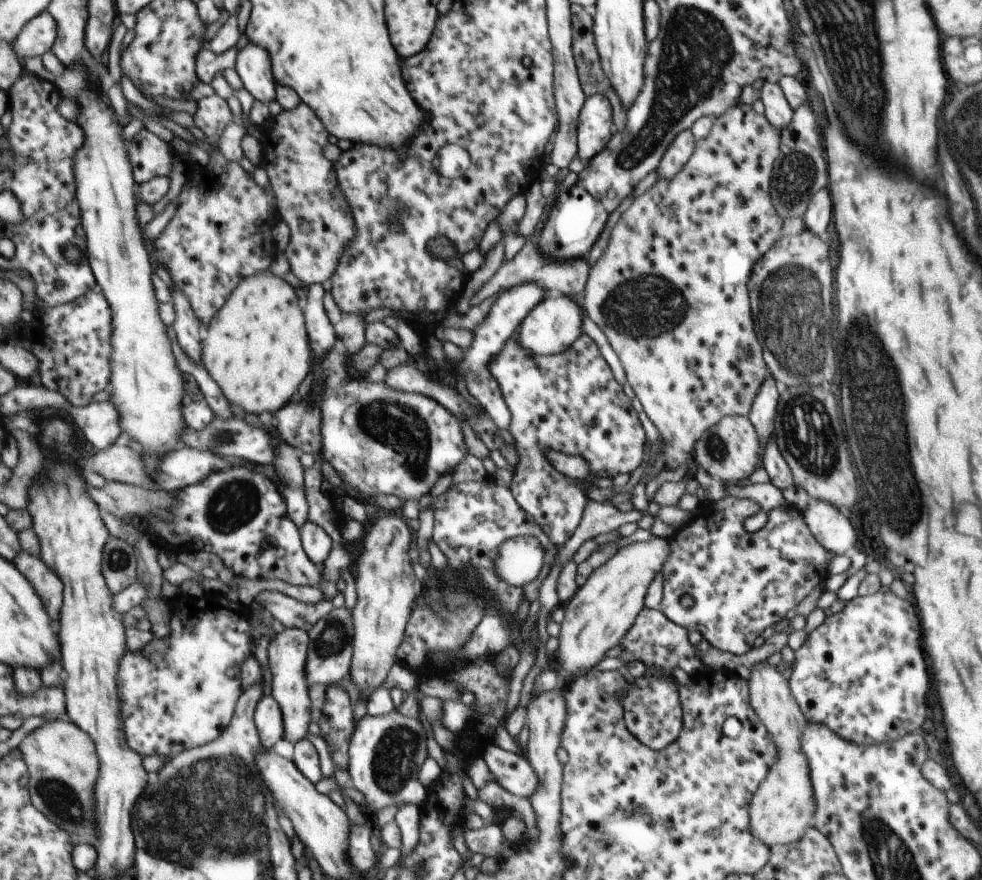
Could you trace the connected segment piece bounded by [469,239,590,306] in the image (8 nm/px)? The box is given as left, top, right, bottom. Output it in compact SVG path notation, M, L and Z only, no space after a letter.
M528 239L525 244L519 248L514 258L511 258L511 260L502 260L495 274L473 294L469 304L471 306L479 305L483 300L497 294L499 290L509 289L514 285L525 282L539 284L544 287L545 290L555 292L556 295L560 294L569 297L573 296L573 294L577 294L581 297L590 273L590 266L587 266L587 264L586 257L574 258L573 262L555 262L555 260L548 259L537 250L537 243L535 241L531 242L531 240Z

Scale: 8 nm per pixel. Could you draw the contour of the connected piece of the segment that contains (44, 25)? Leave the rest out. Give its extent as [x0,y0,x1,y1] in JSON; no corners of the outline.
[14,10,58,60]

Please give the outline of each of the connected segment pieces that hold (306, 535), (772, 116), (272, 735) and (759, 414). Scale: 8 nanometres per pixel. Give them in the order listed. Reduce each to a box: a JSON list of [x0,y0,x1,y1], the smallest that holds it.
[[301,520,334,568],[759,81,792,131],[255,694,284,748],[746,377,778,448]]

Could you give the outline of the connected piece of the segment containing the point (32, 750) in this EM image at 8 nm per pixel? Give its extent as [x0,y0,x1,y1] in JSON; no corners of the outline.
[18,719,99,844]

